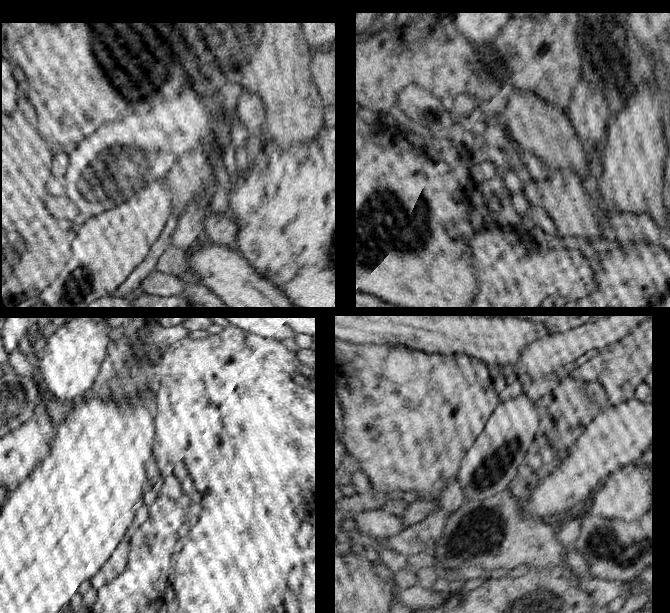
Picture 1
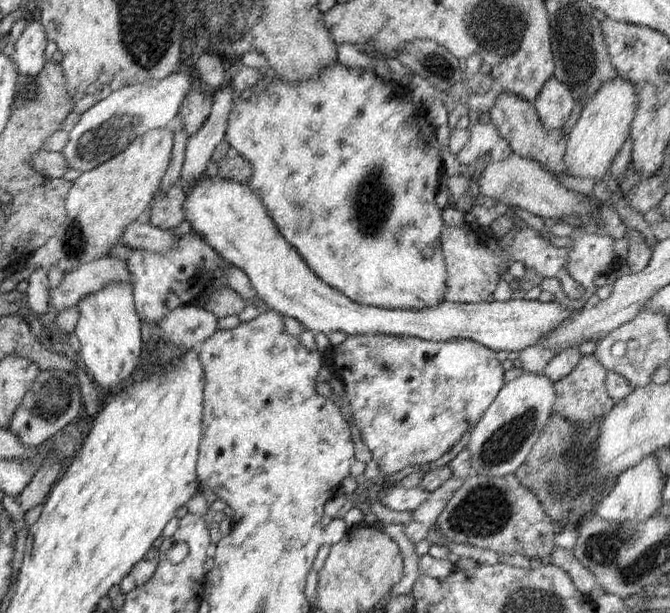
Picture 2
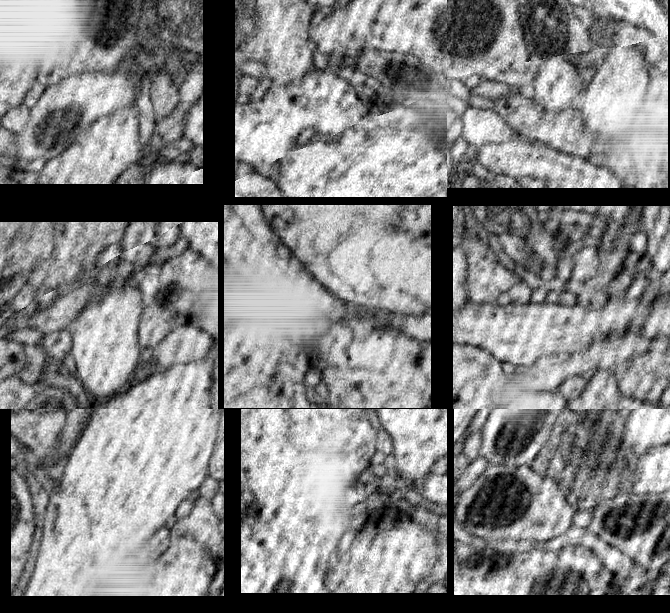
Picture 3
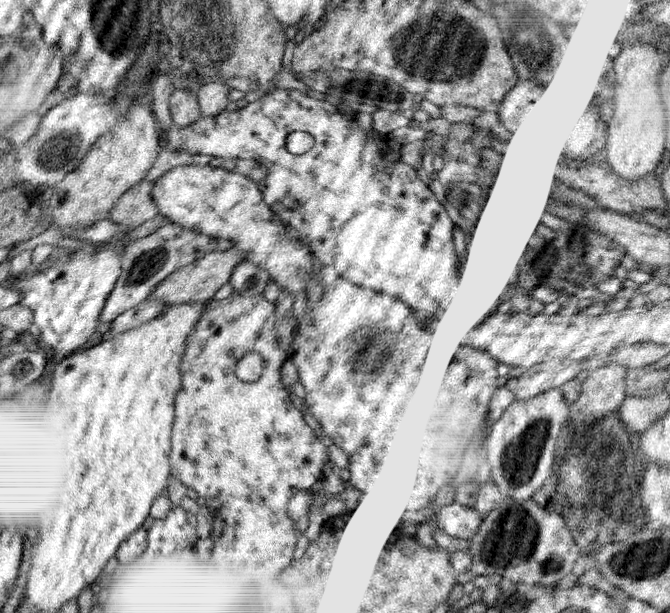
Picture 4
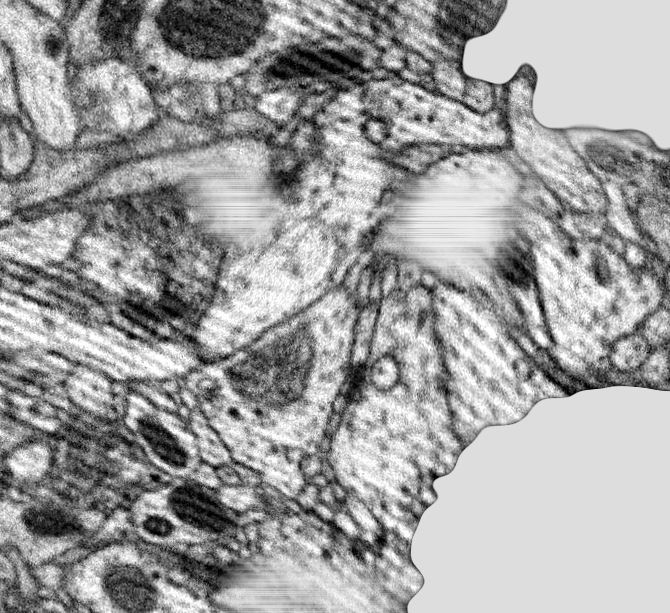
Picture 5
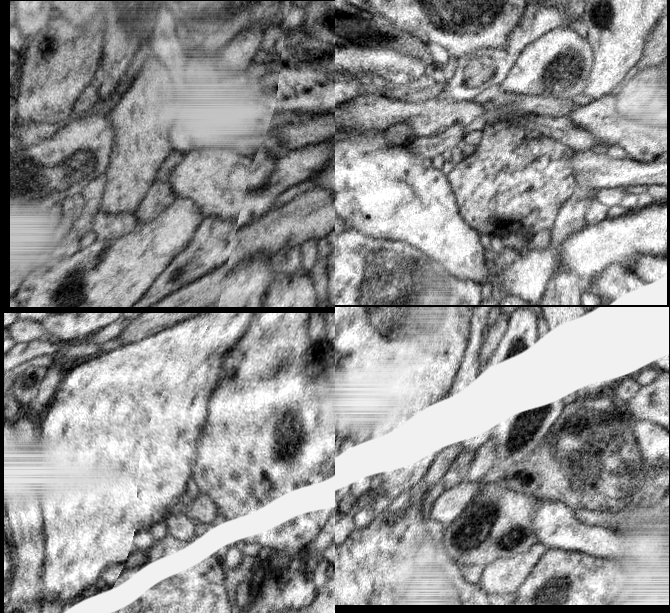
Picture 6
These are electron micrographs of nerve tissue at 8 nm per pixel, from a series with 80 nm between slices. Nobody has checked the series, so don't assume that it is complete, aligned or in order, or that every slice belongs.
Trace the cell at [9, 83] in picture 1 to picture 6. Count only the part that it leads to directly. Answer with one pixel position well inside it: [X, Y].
[33, 7]

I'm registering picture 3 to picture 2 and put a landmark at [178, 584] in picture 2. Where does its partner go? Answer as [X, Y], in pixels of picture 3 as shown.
[191, 566]

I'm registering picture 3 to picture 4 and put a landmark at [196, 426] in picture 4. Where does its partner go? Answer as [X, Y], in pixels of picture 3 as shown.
[252, 422]

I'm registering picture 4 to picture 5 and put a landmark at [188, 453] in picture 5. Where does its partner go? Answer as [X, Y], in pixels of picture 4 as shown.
[505, 459]

